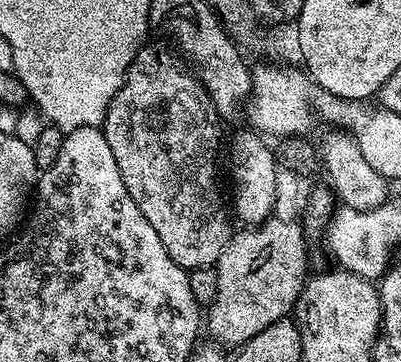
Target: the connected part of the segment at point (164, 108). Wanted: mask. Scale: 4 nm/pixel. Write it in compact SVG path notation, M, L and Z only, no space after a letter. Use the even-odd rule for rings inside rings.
M152 43L141 46L123 87L119 87L107 107L103 128L107 147L111 147L111 155L115 155L115 167L119 167L119 175L123 175L123 187L127 187L135 207L143 211L143 219L155 227L155 235L159 235L167 255L186 271L207 269L216 266L231 240L231 213L226 202L225 205L221 202L221 189L217 186L217 152L220 149L222 152L223 137L221 141L219 118L207 104L200 80L190 72L186 62L169 49L157 50Z

